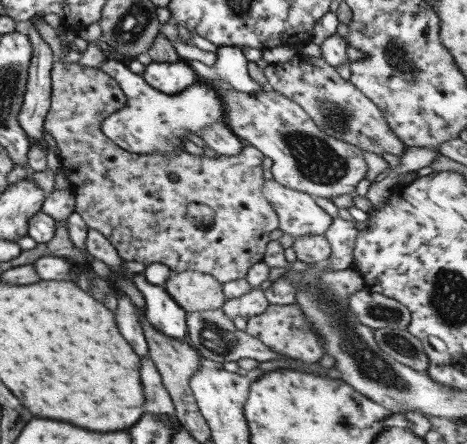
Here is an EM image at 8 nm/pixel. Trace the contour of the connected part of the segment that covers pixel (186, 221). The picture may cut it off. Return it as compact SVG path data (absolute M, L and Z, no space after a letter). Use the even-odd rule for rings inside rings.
M32 17L31 24L35 26L41 39L46 43L49 49L51 49L52 55L52 66L50 71L50 105L43 120L43 128L44 131L47 131L47 133L53 137L53 141L55 141L58 149L58 165L61 172L65 173L69 178L69 187L74 197L74 212L80 215L80 218L86 223L88 229L94 229L103 235L105 239L108 239L108 242L117 252L117 255L125 261L139 261L139 263L143 263L145 266L151 265L151 263L161 263L161 265L166 265L171 273L179 273L185 270L199 271L203 274L212 275L222 284L235 279L244 278L251 265L262 261L263 253L266 252L265 248L269 241L269 232L278 227L278 219L274 209L269 205L269 202L263 199L263 195L261 195L261 191L259 191L259 188L264 185L264 179L263 176L261 176L261 159L263 159L264 155L251 145L242 146L241 151L237 155L219 155L217 158L209 158L205 155L193 156L185 152L183 148L174 151L174 153L155 152L148 153L147 155L129 153L121 149L111 140L107 139L100 130L100 123L103 121L103 118L107 117L107 115L113 113L115 110L118 110L121 106L124 106L126 102L126 97L121 91L121 88L116 84L116 81L106 73L103 73L98 67L83 67L77 62L61 62L62 58L68 52L69 46L59 41L58 35L56 34L57 30L50 27L39 17ZM197 205L209 207L209 211L211 211L211 215L209 215L209 217L211 217L211 223L209 223L209 225L207 225L207 221L205 221L203 225L199 225L199 223L193 221L193 217L189 217L189 211L193 211Z

